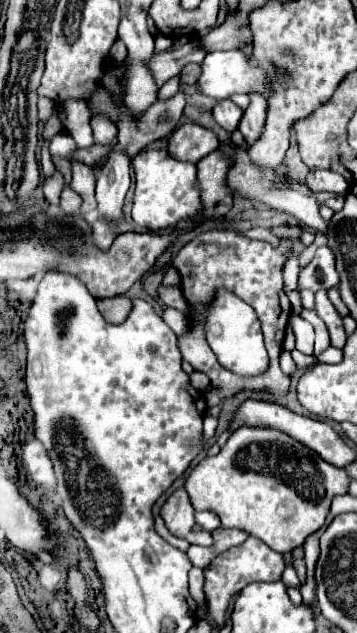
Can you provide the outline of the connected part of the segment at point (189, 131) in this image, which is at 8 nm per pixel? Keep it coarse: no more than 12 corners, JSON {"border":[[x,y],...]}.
{"border":[[184,123],[170,135],[174,159],[198,163],[218,149],[214,131]]}

